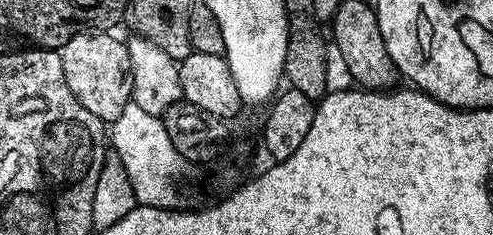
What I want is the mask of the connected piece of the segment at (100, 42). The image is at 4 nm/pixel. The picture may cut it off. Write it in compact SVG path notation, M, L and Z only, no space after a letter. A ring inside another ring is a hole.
M97 32L94 34L79 34L69 40L65 46L60 47L58 53L62 60L62 76L66 76L66 85L70 87L70 92L74 92L74 100L78 100L78 104L82 104L82 108L86 108L86 112L94 112L94 116L98 116L101 122L111 124L116 121L118 116L122 116L122 108L126 108L132 102L132 69L130 68L130 52L128 51L128 43L122 37L115 38L117 35L112 32Z

